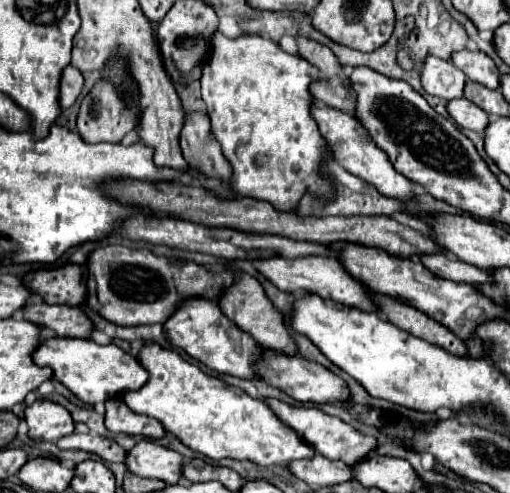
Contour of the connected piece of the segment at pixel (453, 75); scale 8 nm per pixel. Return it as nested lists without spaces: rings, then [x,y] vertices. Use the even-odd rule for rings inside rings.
[[[427,56],[419,70],[423,90],[431,96],[439,96],[445,100],[461,98],[467,76],[453,66],[449,60],[441,60],[435,56]]]

